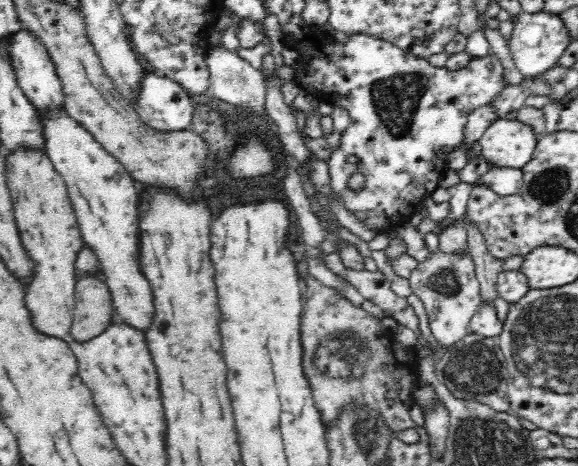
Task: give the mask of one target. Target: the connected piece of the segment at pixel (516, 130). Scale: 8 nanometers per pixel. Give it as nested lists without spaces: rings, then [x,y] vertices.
[[[515,118],[494,120],[479,139],[479,152],[497,168],[522,169],[531,160],[538,138]]]

